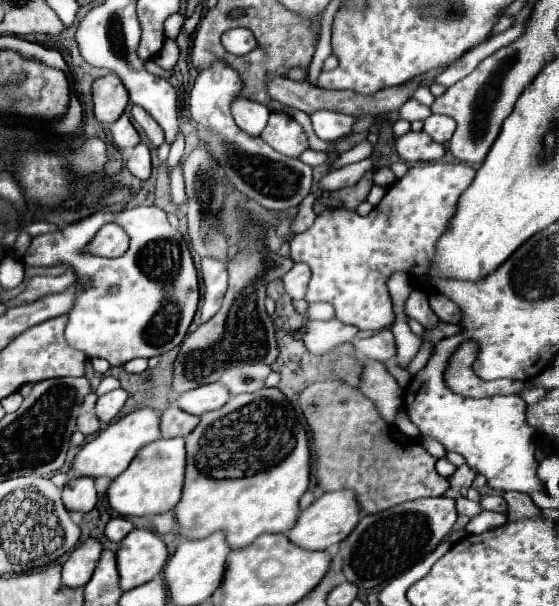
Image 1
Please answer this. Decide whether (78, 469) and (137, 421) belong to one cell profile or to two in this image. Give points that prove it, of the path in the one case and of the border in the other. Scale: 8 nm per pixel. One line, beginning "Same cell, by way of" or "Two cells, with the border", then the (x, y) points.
Same cell, by way of (137, 422)

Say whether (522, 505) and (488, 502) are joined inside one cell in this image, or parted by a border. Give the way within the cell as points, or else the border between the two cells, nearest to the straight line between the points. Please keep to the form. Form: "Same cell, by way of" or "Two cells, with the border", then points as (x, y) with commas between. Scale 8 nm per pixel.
Two cells, with the border (501, 493), (508, 505), (507, 514)

